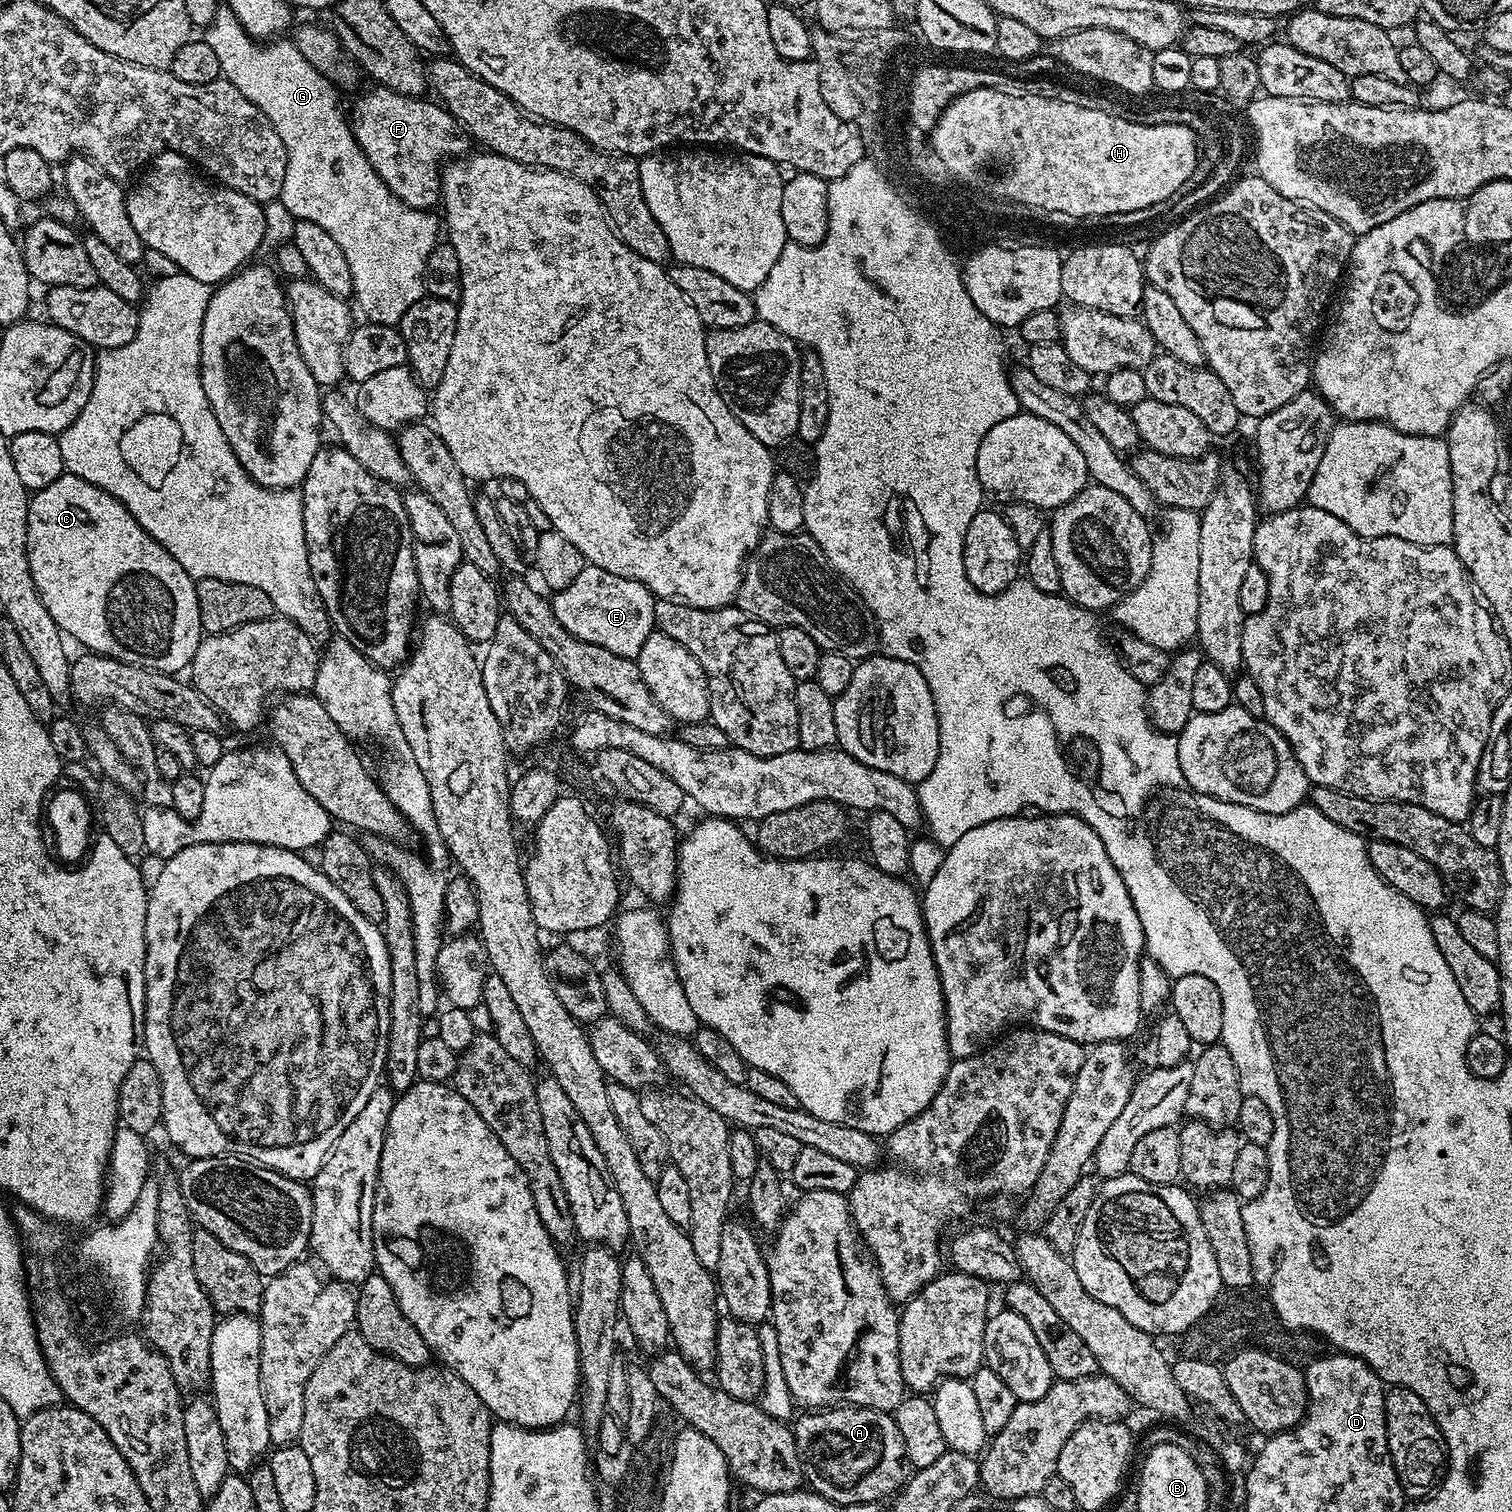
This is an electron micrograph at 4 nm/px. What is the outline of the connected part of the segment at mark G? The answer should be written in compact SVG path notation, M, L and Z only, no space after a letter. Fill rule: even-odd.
M226 6L217 7L216 17L203 29L202 38L218 58L221 77L255 111L269 120L271 131L281 142L282 152L288 156L285 181L279 196L281 202L297 220L322 226L322 230L326 230L326 234L330 234L330 238L342 246L342 254L346 254L346 263L350 266L350 278L354 278L354 300L360 303L361 310L368 315L365 317L378 324L399 325L402 314L406 314L406 310L410 310L410 306L414 306L414 302L425 295L424 271L427 259L438 243L436 235L442 232L438 220L436 225L431 211L406 206L406 202L399 200L390 186L382 182L358 146L346 108L340 105L341 93L336 85L316 69L315 63L304 56L291 39L257 42L245 32Z

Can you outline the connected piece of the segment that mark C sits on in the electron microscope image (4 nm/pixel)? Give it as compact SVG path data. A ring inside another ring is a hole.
M67 474L60 476L50 486L39 489L28 502L28 561L30 562L30 574L34 578L34 586L46 606L50 610L50 618L59 626L65 637L77 640L81 649L97 656L109 656L115 660L121 660L123 664L136 664L139 668L151 668L153 672L167 672L180 674L191 665L194 654L198 650L202 639L200 615L198 614L198 594L196 593L196 580L187 570L179 564L178 560L170 554L170 550L164 549L142 525L106 490L94 486L77 476Z

